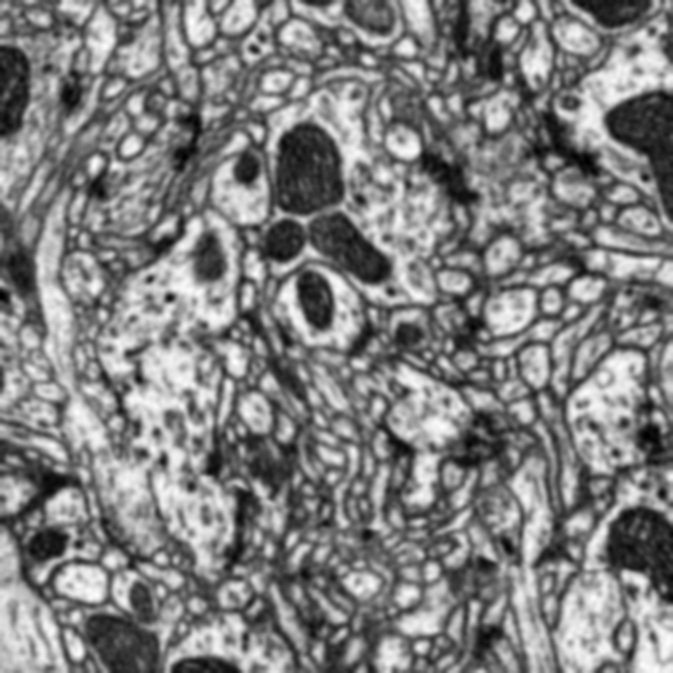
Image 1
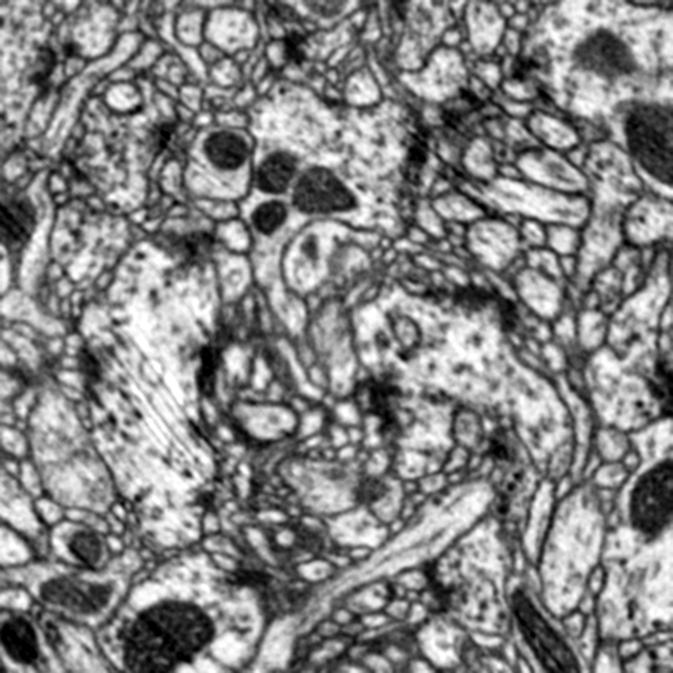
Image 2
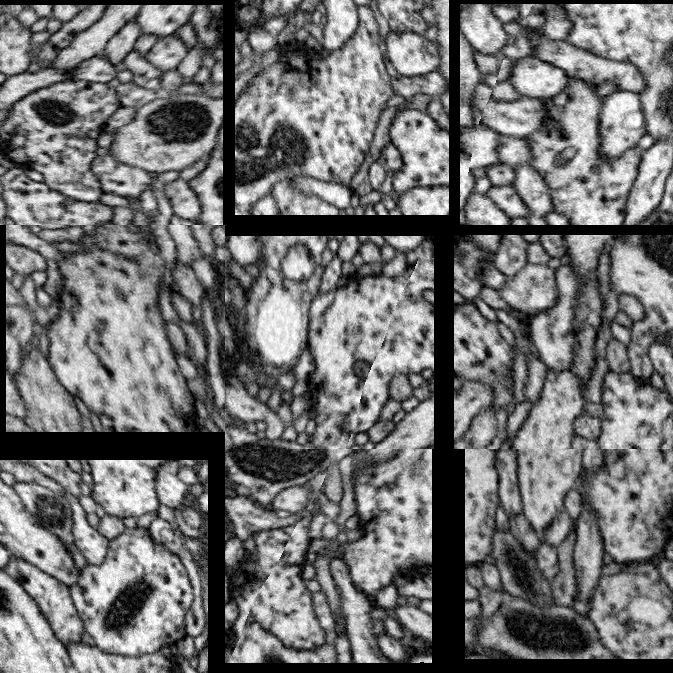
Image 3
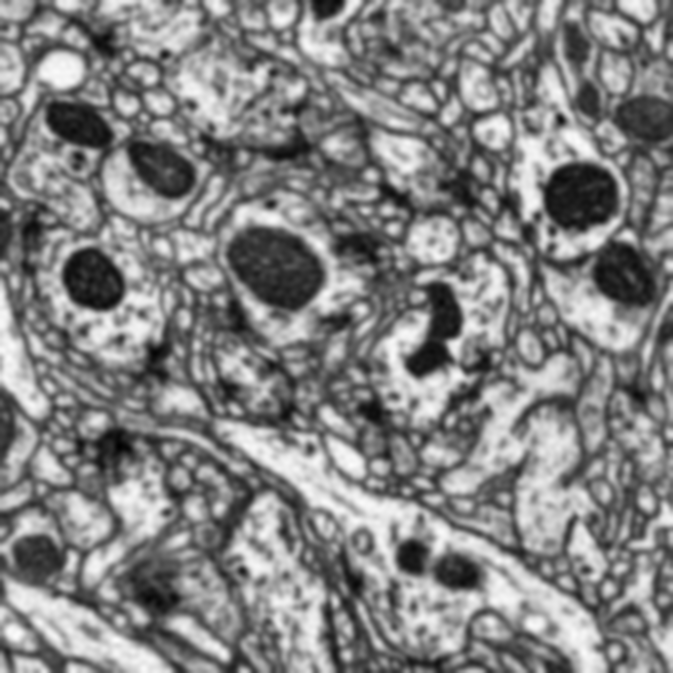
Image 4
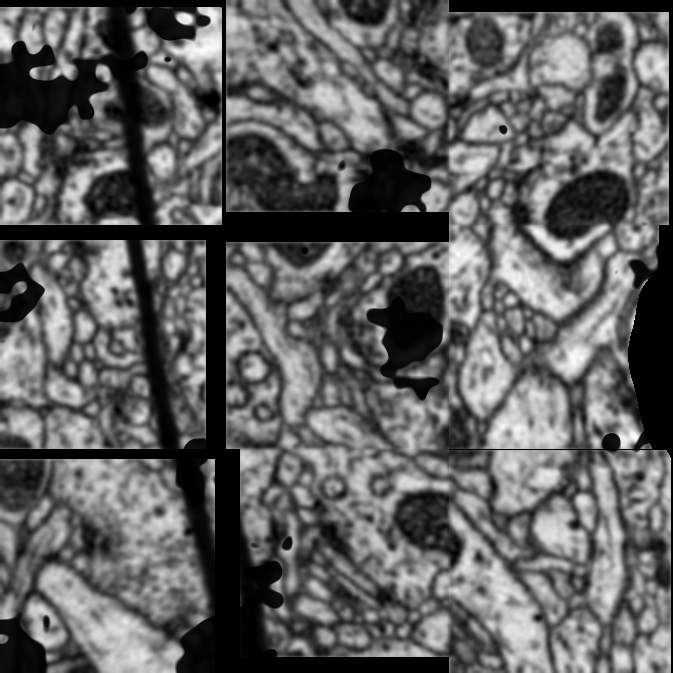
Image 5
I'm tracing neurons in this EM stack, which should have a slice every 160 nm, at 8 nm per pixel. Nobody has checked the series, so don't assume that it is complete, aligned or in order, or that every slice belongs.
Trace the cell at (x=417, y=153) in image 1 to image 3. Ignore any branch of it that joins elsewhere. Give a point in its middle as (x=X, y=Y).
(x=340, y=9)

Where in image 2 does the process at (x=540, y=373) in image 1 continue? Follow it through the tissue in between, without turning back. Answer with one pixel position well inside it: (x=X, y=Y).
(x=540, y=294)

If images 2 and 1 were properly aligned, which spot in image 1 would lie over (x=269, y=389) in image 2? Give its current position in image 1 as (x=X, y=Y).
(x=273, y=387)

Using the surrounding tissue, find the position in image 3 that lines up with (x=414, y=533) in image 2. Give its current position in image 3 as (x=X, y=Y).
(x=355, y=470)

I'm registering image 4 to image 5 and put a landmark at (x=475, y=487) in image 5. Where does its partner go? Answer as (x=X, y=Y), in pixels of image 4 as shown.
(x=507, y=513)

